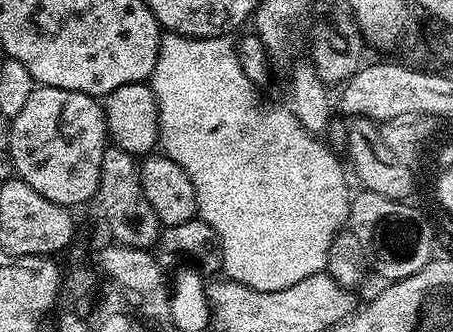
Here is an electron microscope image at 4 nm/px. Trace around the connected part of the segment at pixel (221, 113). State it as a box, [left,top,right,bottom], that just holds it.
[150,33,350,292]

